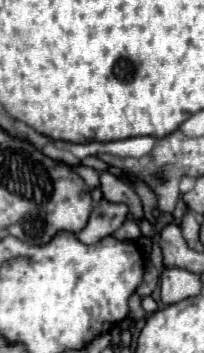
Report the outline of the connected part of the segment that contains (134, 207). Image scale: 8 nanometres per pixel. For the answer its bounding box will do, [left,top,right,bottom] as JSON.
[100,172,144,218]

